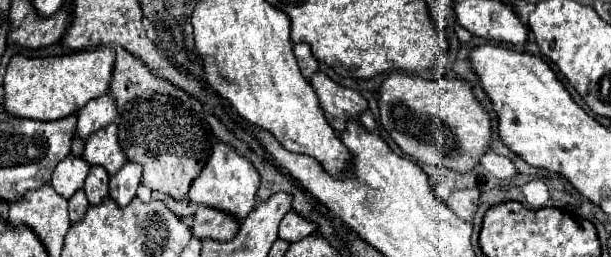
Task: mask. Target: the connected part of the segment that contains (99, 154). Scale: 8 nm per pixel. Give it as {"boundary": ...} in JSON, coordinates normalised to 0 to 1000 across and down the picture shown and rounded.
{"boundary":[[[177,482],[157,506],[137,560],[134,615],[147,646],[167,646],[180,685],[187,685],[203,638],[206,607],[193,560],[193,498],[190,482]]]}

